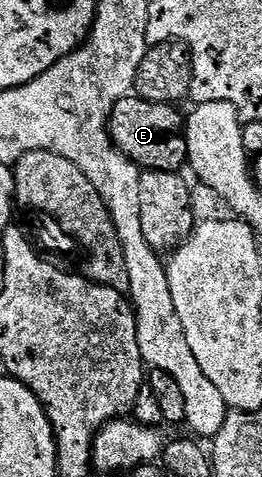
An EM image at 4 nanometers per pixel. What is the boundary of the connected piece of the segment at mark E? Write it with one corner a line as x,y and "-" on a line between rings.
136,94
124,96
113,108
113,115
109,117
109,135
113,137
113,145
124,156
142,170
165,171
180,173
188,165
189,151
185,137
186,117
181,116
182,109
171,104
160,104
144,100

